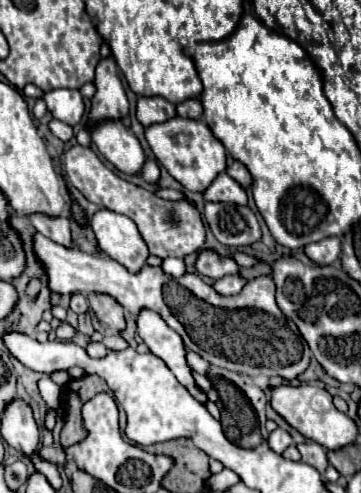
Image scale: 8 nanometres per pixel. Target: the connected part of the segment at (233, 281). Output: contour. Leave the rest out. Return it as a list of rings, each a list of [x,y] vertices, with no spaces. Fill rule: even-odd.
[[[225,275],[219,281],[215,281],[213,287],[221,295],[235,295],[235,293],[239,293],[243,289],[245,283],[247,283],[247,279],[241,277],[241,275]]]

